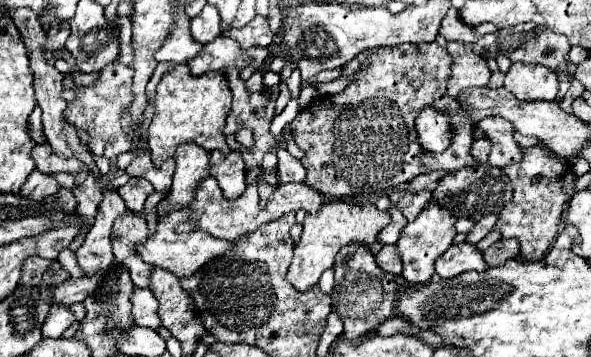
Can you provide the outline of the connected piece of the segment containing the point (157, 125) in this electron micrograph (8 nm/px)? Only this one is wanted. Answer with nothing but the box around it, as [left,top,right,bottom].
[148,65,230,165]

